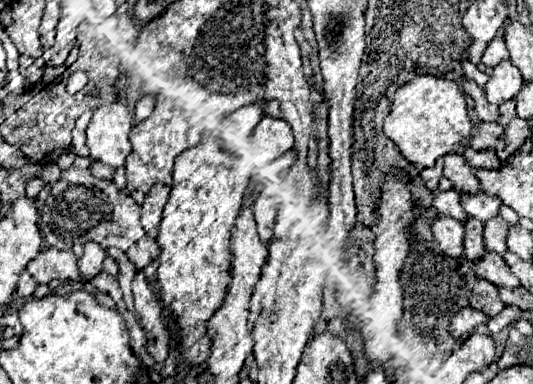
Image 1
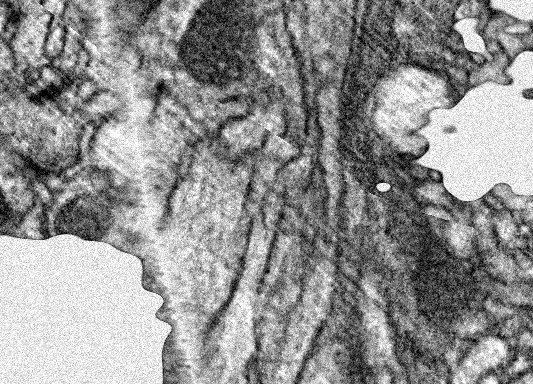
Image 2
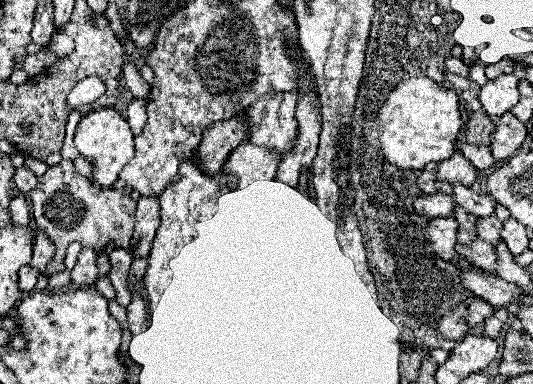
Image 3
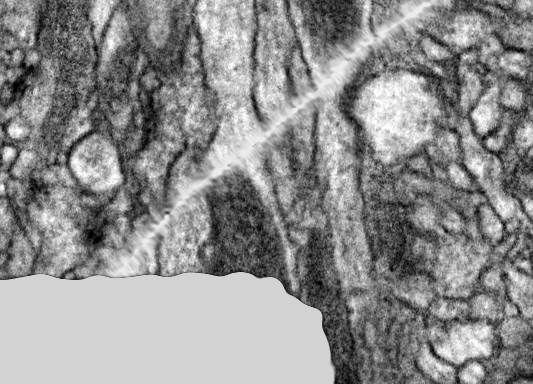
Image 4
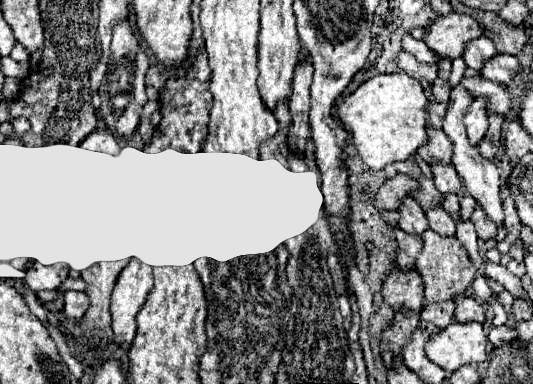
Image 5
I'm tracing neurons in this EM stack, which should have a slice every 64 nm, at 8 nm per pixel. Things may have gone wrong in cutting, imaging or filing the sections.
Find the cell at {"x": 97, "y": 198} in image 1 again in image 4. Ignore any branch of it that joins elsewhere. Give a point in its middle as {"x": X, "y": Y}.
{"x": 69, "y": 231}

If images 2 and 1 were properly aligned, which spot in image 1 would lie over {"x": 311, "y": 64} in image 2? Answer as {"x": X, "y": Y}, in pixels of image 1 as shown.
{"x": 320, "y": 73}

